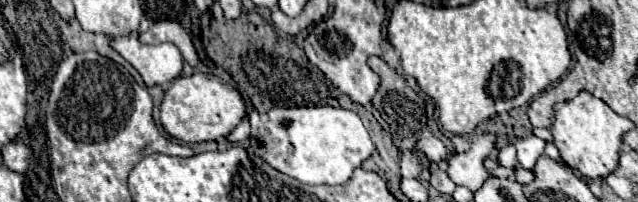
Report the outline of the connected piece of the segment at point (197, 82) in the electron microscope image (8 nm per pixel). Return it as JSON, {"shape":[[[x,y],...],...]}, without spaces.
{"shape":[[[192,74],[188,78],[176,78],[164,94],[164,102],[160,106],[160,122],[164,130],[186,144],[218,140],[228,136],[246,116],[246,104],[242,94],[230,84],[218,80],[212,74]]]}

